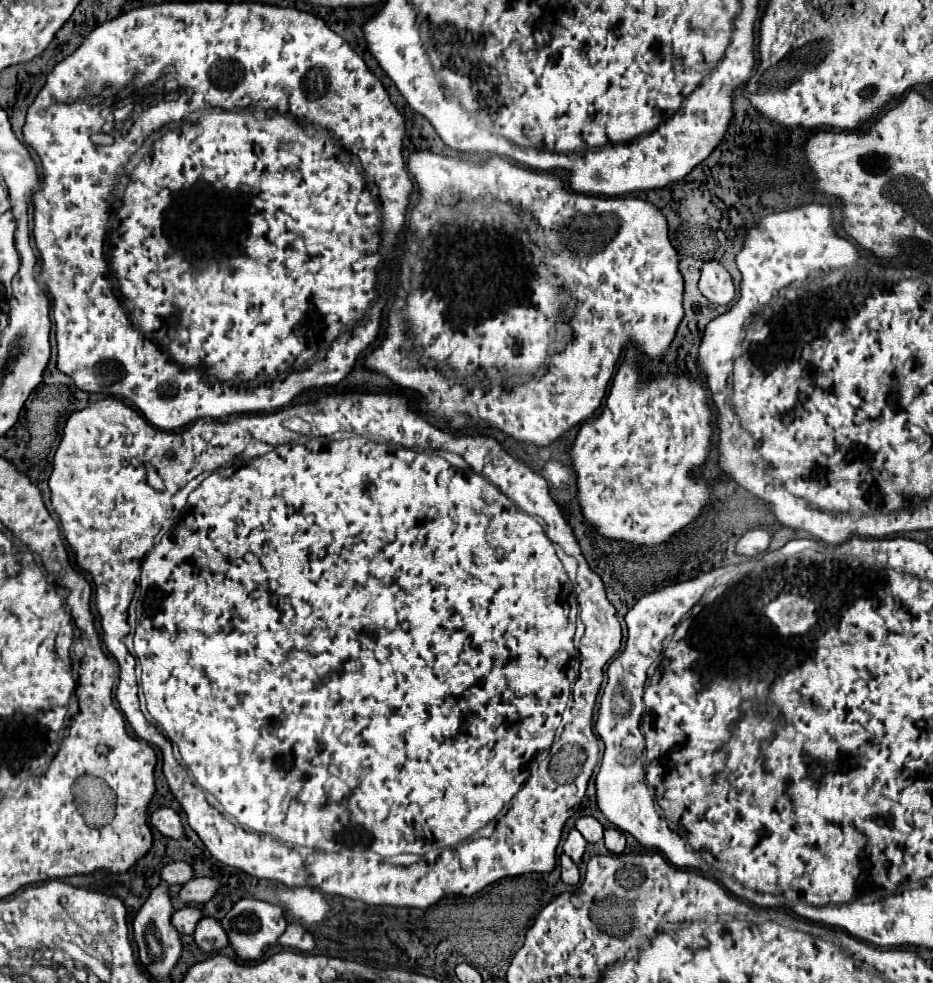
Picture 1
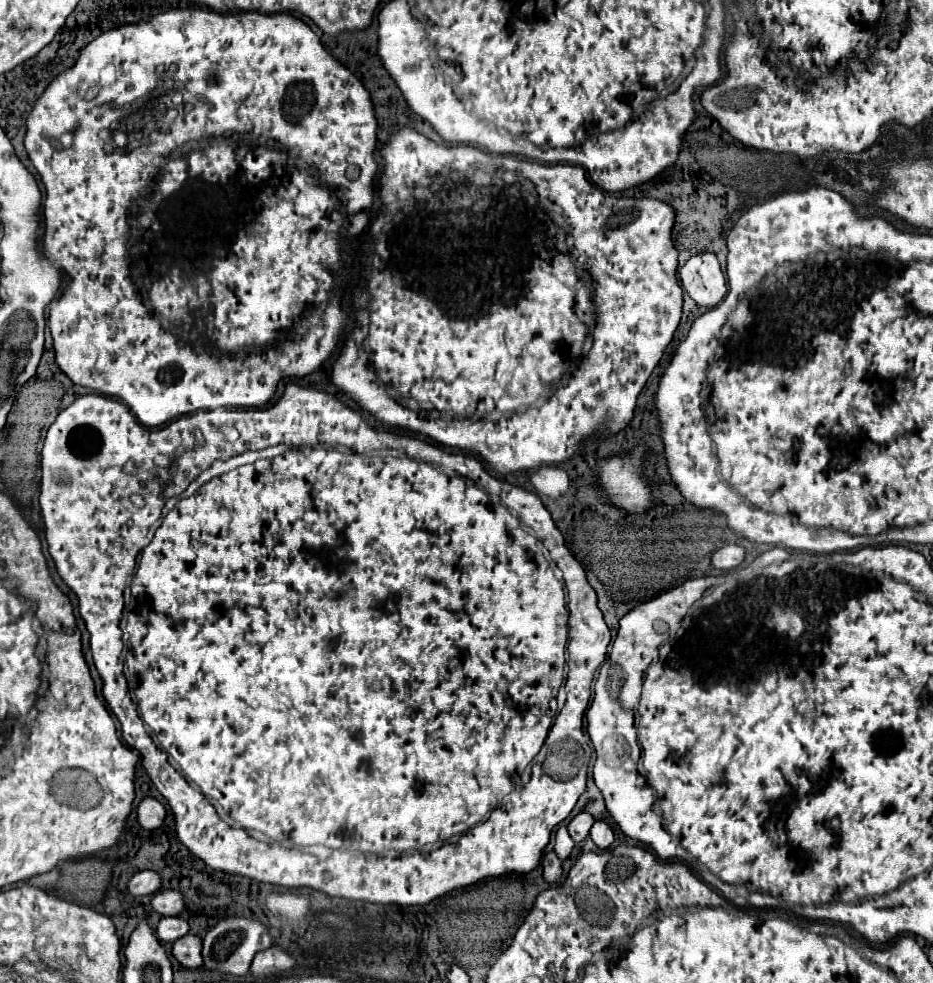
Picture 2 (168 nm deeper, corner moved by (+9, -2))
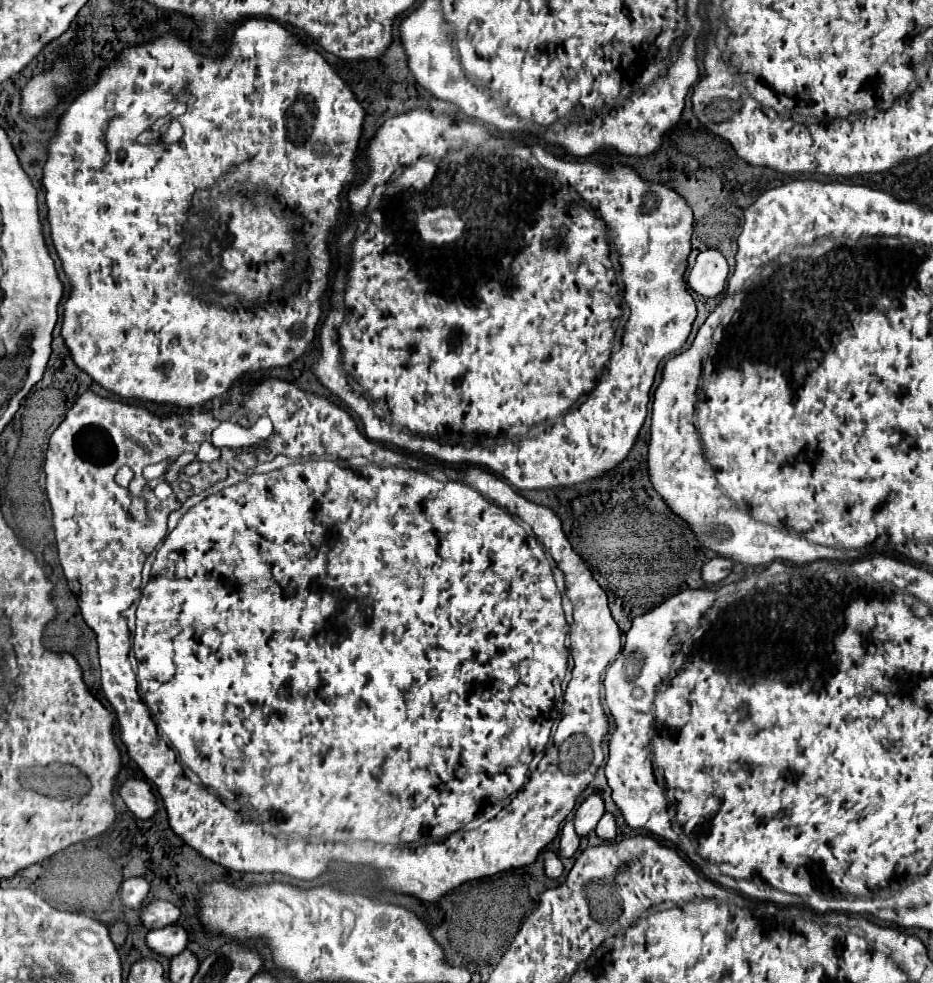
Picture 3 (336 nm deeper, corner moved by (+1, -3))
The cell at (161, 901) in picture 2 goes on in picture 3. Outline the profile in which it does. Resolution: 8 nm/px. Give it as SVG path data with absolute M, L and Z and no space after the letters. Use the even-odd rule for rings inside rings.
M151 901L141 909L141 925L147 929L161 929L179 919L179 909L169 901Z

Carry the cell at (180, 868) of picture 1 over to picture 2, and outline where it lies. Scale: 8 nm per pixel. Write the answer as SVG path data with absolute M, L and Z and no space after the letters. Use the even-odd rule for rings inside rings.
M143 870L143 872L137 872L131 882L129 882L129 892L133 896L143 896L143 894L155 894L159 888L161 888L161 874L159 872L153 872L153 870Z

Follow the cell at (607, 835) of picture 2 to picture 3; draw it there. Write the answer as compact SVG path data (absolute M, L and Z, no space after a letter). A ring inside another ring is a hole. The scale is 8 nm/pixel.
M605 813L595 829L595 833L603 839L603 841L611 841L615 839L615 831L617 831L617 825L615 825L615 817L611 813Z

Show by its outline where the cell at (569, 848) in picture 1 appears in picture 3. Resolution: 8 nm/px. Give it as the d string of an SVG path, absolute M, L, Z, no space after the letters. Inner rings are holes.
M567 821L563 825L563 831L561 831L561 843L559 843L559 851L563 857L573 857L573 853L577 851L579 847L579 837L573 829L573 821Z

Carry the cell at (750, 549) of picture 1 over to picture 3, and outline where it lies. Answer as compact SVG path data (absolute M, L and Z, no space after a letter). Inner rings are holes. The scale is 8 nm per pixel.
M713 557L711 561L707 561L701 567L701 579L705 583L719 583L719 581L723 581L731 573L731 567L733 567L733 563L729 559Z

